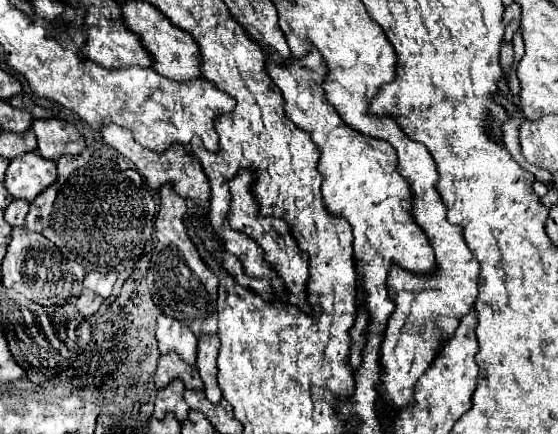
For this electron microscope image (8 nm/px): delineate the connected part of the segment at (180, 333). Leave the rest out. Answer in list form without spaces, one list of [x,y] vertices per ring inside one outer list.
[[[160,315],[156,325],[156,339],[158,339],[158,347],[160,353],[178,353],[186,363],[194,365],[196,363],[196,345],[198,339],[196,335],[190,331],[188,325],[184,325],[178,319]]]

